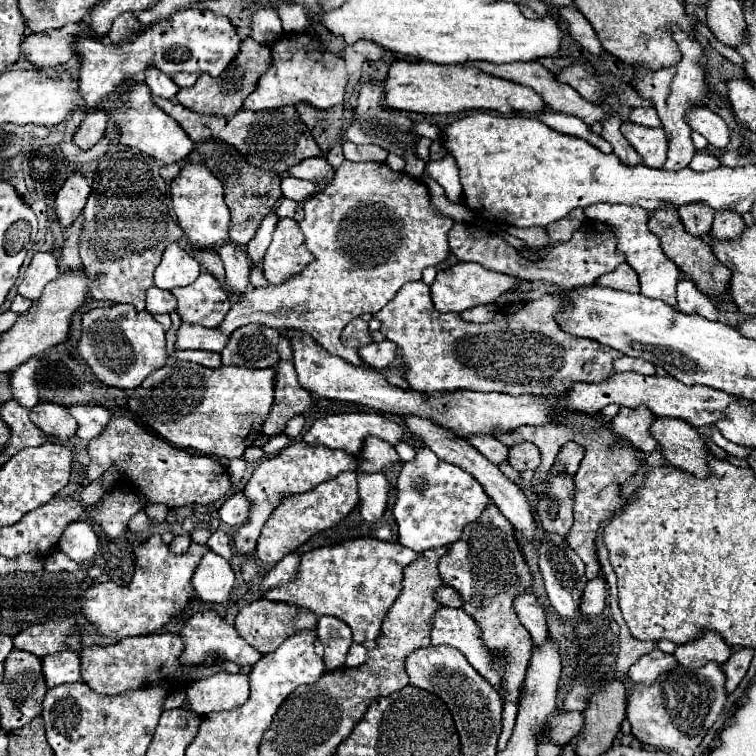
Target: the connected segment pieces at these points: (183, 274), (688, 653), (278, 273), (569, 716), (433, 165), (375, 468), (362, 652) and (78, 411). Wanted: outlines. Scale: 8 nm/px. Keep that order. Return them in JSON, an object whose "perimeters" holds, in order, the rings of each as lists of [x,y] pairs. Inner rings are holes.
{"perimeters":[[[[175,241],[165,249],[163,261],[155,269],[155,285],[159,289],[191,285],[199,277],[199,273],[199,263],[189,253],[185,253],[185,249]]],[[[707,631],[707,633],[703,633],[703,639],[695,639],[691,643],[679,645],[673,655],[683,667],[687,667],[687,669],[695,667],[697,669],[709,661],[723,665],[731,655],[731,647],[725,645],[725,641],[717,633]]],[[[279,219],[273,241],[263,259],[263,275],[269,285],[299,275],[315,257],[305,247],[305,237],[295,219]]],[[[565,711],[565,715],[557,715],[551,723],[551,739],[559,745],[569,745],[579,731],[583,729],[583,715],[579,711]]],[[[445,155],[441,161],[431,161],[425,165],[425,173],[435,179],[443,189],[449,201],[459,203],[461,199],[461,183],[459,183],[459,169],[453,155]]],[[[367,437],[363,441],[363,453],[359,453],[359,473],[379,473],[385,465],[399,461],[399,455],[391,445],[381,441],[379,437]]],[[[353,643],[347,653],[347,667],[359,667],[367,661],[367,649],[361,643]]],[[[93,403],[71,405],[67,411],[75,417],[75,421],[79,425],[79,429],[77,429],[75,435],[79,439],[85,439],[85,441],[97,437],[105,429],[105,425],[109,423],[109,419],[111,419],[111,413],[105,407],[93,405]]]]}

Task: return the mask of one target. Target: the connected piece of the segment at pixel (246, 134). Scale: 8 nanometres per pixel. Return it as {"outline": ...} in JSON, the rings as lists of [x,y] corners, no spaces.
{"outline":[[[153,97],[153,103],[159,105],[159,109],[163,109],[169,117],[173,117],[195,143],[203,143],[209,139],[229,143],[239,153],[243,153],[243,157],[247,159],[249,165],[263,169],[263,171],[283,175],[293,165],[301,163],[303,159],[323,155],[319,145],[315,143],[313,135],[307,131],[305,123],[299,119],[297,109],[291,105],[279,107],[279,109],[269,109],[269,111],[245,111],[243,109],[243,113],[235,113],[231,119],[223,119],[223,117],[197,115],[197,113],[185,109],[183,105],[173,103],[169,99],[161,99],[161,97]]]}

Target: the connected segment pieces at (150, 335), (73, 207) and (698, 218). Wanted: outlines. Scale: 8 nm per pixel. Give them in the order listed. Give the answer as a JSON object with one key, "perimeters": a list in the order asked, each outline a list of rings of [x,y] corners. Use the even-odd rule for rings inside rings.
{"perimeters":[[[[109,305],[91,309],[83,315],[83,335],[79,341],[79,355],[89,363],[93,373],[109,387],[117,389],[137,389],[143,379],[153,373],[155,369],[161,369],[167,363],[167,351],[165,351],[165,329],[161,323],[153,319],[147,311],[135,311],[131,305]]],[[[71,173],[63,187],[55,195],[55,211],[59,215],[61,225],[71,225],[77,215],[81,215],[85,201],[91,193],[91,185],[85,175],[81,173]]],[[[685,205],[683,209],[677,209],[683,227],[687,233],[695,237],[705,237],[713,223],[713,213],[707,209],[707,205]]]]}

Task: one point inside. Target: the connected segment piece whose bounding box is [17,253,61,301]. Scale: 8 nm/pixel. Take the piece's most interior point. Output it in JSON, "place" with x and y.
{"place":[43,268]}

